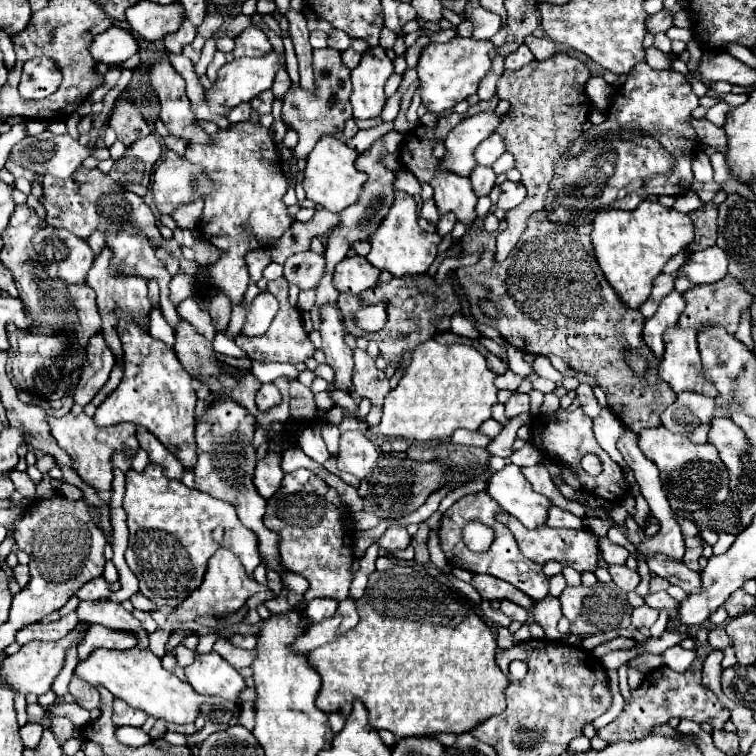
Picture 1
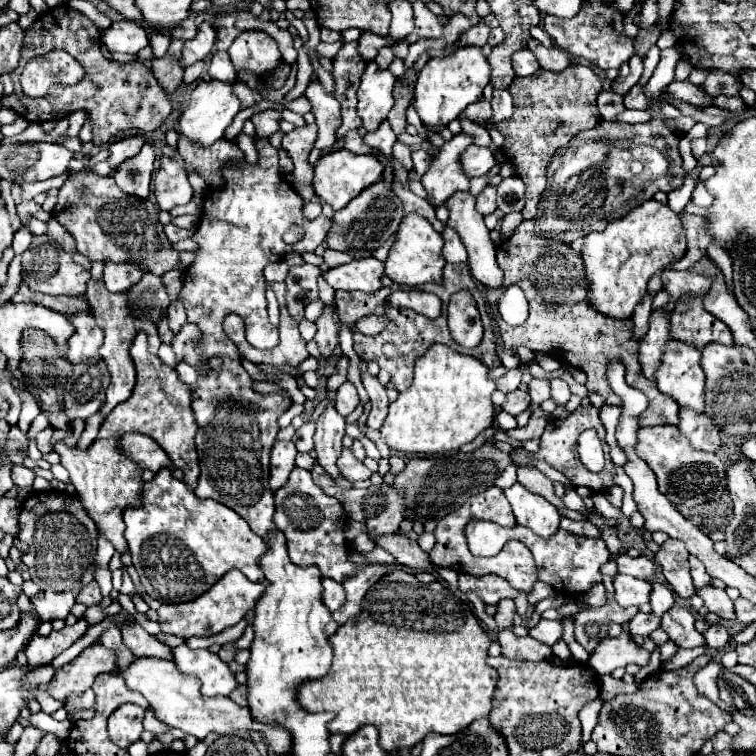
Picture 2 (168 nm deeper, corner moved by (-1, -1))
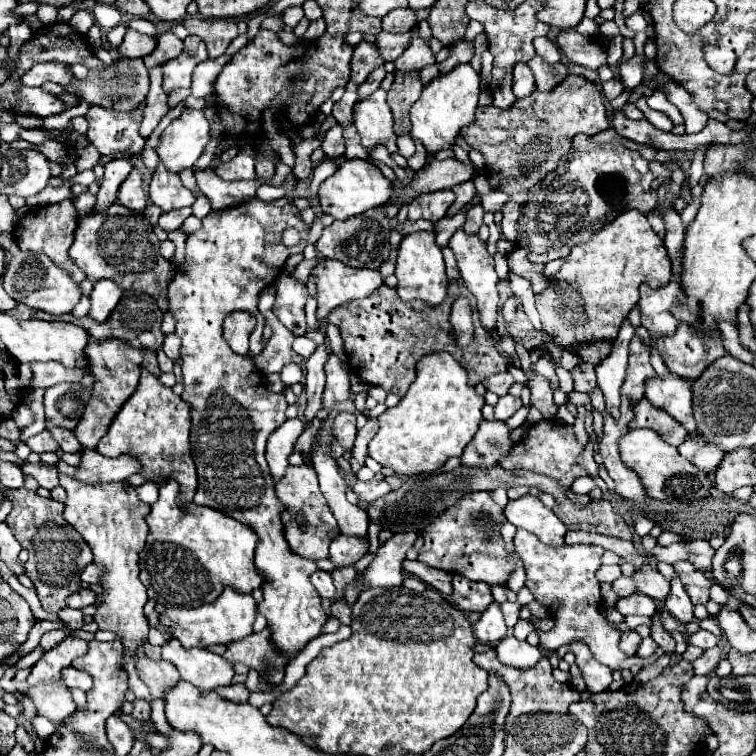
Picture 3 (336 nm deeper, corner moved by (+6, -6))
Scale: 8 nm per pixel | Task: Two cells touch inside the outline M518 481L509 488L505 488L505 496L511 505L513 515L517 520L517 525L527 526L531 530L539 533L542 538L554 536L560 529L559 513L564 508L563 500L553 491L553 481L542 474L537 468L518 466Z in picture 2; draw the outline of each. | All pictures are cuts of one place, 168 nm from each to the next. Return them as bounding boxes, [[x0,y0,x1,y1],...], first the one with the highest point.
[[516,466,564,510],[504,481,560,538]]

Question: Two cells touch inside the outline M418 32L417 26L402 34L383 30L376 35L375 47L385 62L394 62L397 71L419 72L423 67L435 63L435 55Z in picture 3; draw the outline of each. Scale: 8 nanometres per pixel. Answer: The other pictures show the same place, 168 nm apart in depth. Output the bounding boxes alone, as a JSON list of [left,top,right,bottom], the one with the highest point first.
[[394,26,435,71],[375,30,409,62]]

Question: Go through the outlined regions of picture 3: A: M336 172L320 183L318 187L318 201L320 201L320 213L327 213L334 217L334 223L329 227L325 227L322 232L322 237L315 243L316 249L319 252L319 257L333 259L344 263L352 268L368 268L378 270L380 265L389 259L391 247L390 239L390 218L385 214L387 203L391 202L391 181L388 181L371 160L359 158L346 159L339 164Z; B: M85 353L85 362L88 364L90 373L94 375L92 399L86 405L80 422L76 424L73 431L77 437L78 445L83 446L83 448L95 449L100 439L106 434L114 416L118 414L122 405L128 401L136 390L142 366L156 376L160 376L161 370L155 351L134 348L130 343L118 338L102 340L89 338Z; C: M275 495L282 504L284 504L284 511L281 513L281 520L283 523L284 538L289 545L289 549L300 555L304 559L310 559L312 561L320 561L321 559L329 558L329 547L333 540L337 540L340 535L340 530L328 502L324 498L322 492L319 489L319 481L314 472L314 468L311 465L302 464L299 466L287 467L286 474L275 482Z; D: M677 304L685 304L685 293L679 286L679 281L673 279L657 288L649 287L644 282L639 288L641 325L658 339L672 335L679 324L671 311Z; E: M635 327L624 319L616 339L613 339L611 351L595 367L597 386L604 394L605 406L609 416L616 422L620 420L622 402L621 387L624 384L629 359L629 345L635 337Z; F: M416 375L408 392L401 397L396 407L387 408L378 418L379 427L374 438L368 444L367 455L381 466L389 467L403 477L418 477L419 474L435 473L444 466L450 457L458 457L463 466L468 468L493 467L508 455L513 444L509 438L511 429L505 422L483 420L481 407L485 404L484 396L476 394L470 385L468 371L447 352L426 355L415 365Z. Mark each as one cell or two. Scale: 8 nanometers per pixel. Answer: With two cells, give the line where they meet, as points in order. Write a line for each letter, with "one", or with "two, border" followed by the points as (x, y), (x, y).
A: two, border (385, 205), (382, 203), (351, 217), (335, 220)
B: one
C: one
D: one
E: one
F: two, border (483, 420), (475, 434), (463, 448), (459, 457)

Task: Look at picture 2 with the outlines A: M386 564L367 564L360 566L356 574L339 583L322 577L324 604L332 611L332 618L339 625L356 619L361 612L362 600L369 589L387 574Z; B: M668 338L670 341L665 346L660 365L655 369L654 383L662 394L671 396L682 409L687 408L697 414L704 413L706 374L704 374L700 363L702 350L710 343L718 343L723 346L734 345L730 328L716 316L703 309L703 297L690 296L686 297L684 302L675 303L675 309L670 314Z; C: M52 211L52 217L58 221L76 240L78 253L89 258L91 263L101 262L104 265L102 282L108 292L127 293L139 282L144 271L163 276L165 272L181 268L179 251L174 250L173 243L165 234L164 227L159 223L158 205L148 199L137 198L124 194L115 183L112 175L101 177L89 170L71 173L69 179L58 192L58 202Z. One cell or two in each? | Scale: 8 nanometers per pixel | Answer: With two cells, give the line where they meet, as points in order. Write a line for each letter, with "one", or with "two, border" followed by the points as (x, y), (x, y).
A: two, border (342, 583), (341, 585), (345, 593), (344, 601), (332, 611)
B: two, border (670, 340), (675, 339), (685, 342), (701, 351)
C: two, border (104, 265), (107, 262), (127, 262), (136, 265), (143, 271)

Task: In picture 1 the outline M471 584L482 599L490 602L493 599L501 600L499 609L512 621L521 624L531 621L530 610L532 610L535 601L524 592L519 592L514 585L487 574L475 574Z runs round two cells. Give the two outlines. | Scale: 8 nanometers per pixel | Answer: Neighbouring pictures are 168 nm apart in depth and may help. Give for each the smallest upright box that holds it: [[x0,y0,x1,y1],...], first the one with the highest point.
[[471,574,535,611],[500,599,530,624]]

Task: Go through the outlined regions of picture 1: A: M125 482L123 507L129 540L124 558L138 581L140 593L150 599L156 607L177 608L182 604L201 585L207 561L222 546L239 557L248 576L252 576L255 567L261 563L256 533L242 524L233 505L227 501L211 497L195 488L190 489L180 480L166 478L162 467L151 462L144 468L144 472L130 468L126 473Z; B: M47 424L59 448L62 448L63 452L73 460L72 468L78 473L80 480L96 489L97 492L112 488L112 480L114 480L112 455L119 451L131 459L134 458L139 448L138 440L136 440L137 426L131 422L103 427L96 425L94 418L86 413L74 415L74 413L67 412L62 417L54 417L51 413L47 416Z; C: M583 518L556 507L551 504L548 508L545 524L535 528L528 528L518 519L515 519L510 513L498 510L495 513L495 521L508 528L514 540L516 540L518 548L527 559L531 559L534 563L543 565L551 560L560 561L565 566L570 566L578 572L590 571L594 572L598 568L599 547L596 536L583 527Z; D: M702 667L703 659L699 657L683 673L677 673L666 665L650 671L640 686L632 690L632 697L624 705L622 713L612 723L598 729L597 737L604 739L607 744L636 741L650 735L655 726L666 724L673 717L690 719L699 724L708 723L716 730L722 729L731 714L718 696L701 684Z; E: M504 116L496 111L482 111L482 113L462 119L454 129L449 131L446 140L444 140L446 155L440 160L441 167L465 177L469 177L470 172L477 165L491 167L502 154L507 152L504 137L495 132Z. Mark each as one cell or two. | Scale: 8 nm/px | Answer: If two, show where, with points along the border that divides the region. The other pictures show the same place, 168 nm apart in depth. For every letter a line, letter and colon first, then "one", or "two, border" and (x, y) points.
A: one
B: one
C: two, border (544, 524), (552, 527), (583, 527)
D: one
E: two, border (494, 132), (474, 150), (477, 164)

